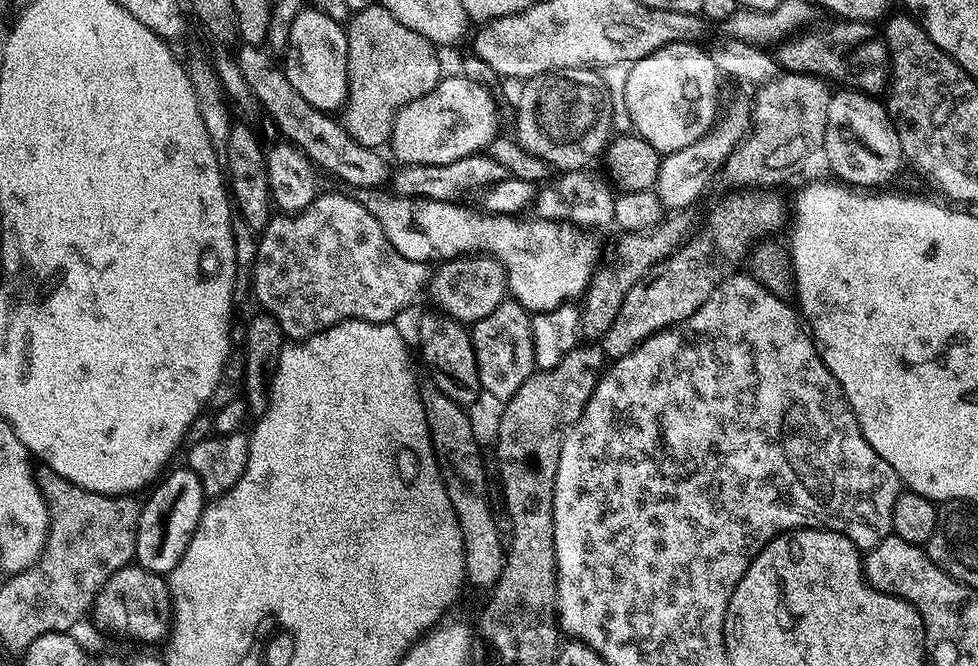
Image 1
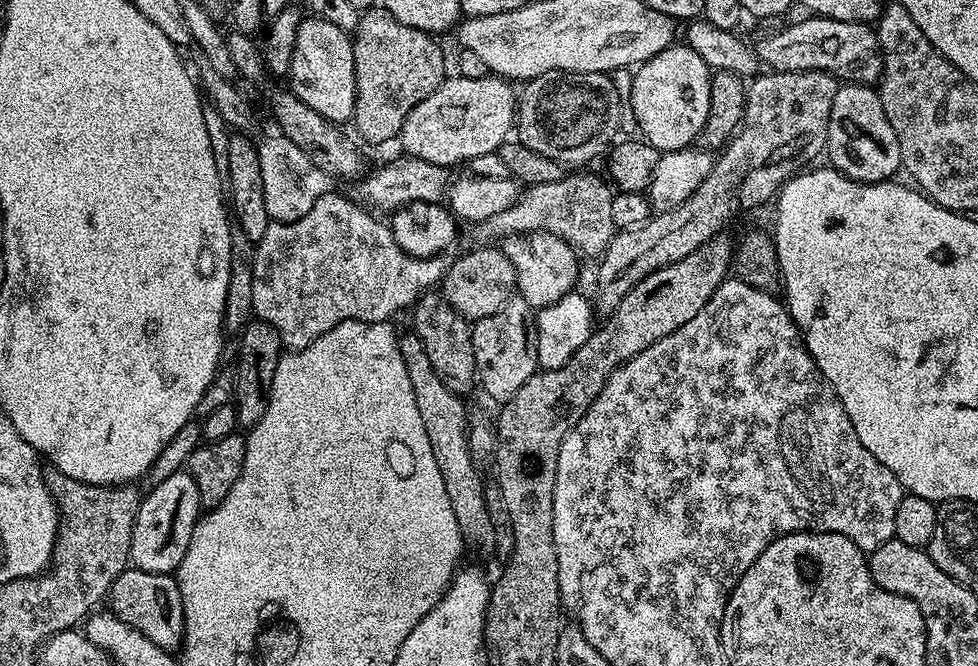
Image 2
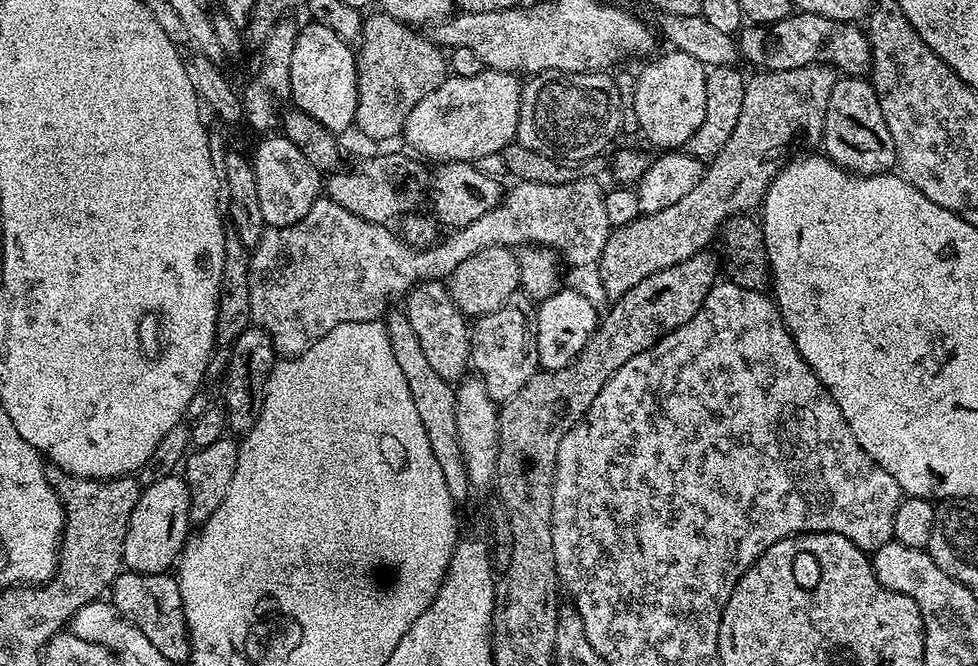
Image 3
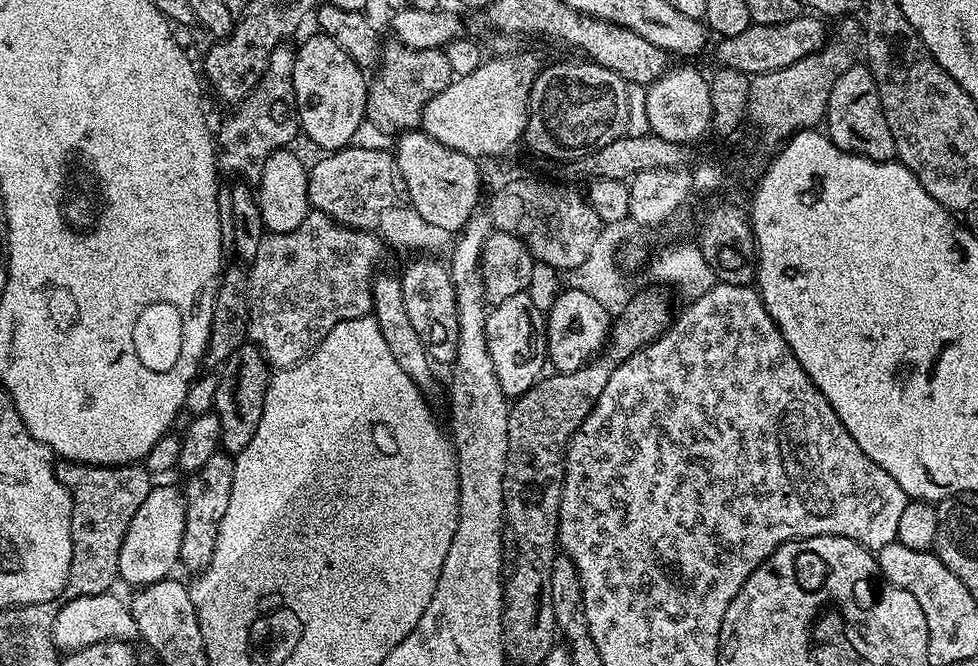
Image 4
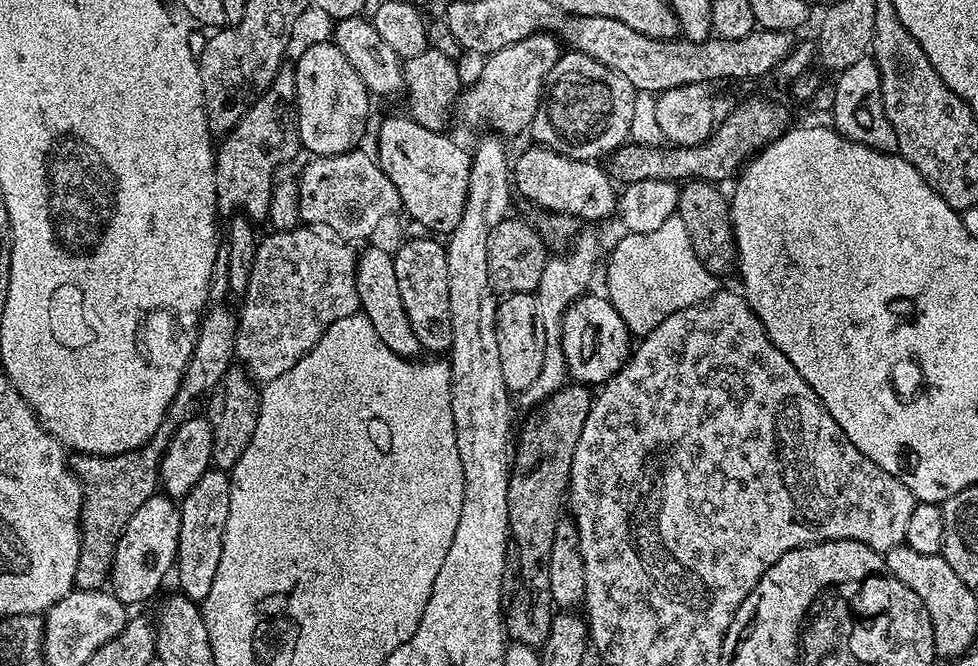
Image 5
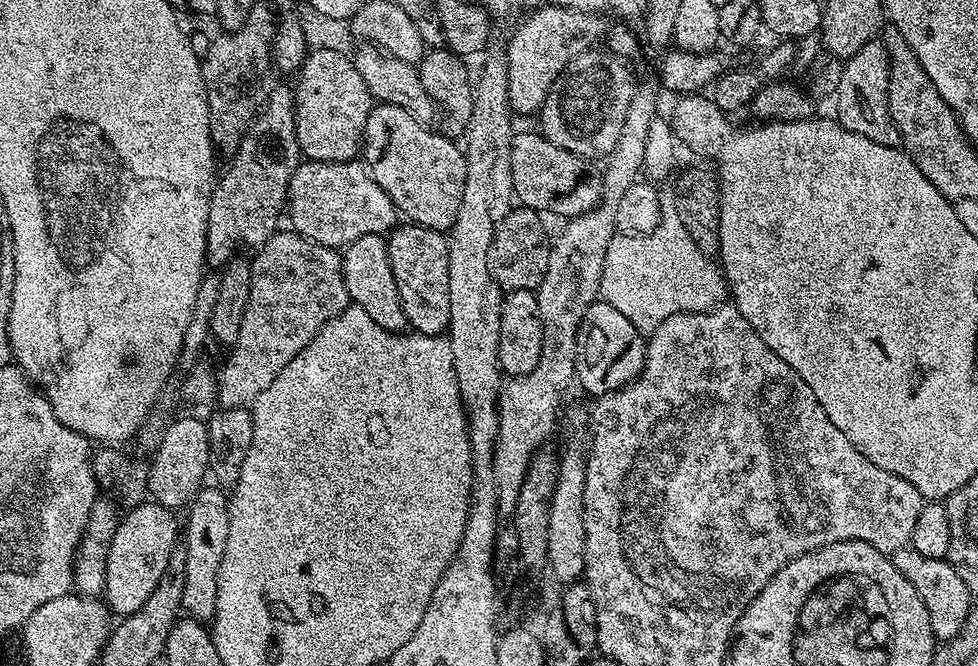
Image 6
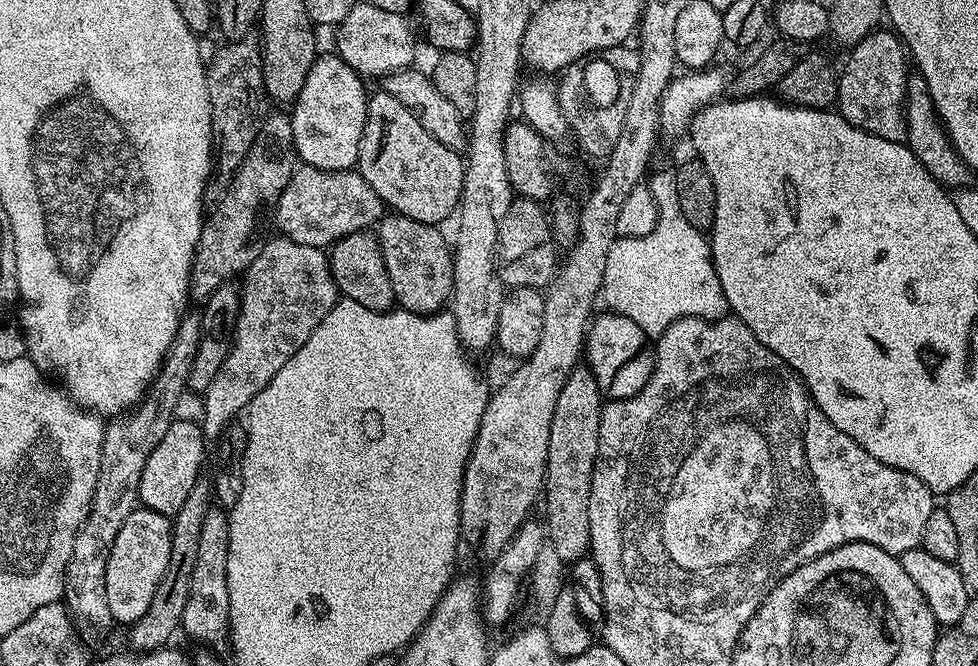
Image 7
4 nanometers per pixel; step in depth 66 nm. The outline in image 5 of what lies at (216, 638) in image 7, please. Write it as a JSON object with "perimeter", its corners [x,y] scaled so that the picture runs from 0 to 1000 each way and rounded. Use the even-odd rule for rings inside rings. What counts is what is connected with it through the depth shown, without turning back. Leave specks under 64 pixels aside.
{"perimeter":[[[220,700],[214,703],[198,731],[183,752],[184,794],[182,826],[178,848],[178,871],[184,875],[183,887],[190,898],[207,904],[215,892],[223,842],[227,839],[227,808],[231,802],[231,778],[235,778],[235,736],[237,716]]]}

